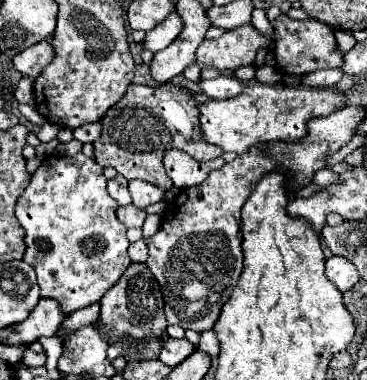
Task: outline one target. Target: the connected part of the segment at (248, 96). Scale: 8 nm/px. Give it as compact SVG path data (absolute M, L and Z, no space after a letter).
M260 82L246 84L240 96L226 100L210 100L200 106L200 132L208 144L218 146L222 152L244 154L248 148L270 142L286 140L296 142L306 136L306 122L318 116L328 116L344 106L344 92L332 88L288 88L288 86L268 86Z

